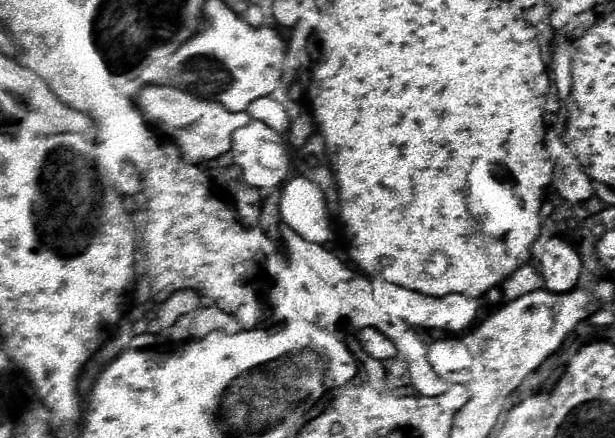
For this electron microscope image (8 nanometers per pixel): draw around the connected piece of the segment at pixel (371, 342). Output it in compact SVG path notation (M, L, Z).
M376 327L360 329L358 337L360 337L364 349L376 359L390 359L390 357L396 357L396 353L398 353L398 349L392 345L392 341L388 341L388 337L384 337Z

